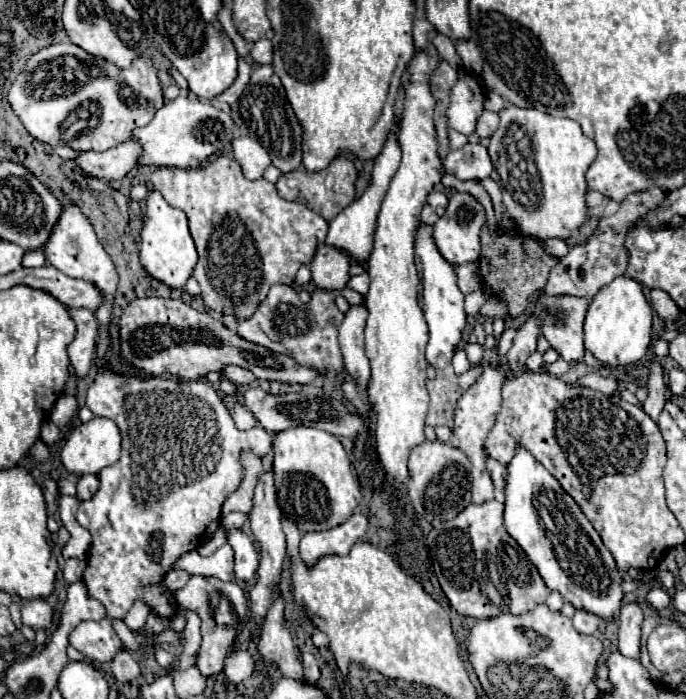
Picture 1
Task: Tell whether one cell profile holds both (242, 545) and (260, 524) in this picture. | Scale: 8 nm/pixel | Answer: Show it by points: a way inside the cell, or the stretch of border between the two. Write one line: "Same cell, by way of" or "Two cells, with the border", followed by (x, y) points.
Two cells, with the border (250, 535), (253, 538), (254, 542), (257, 544), (259, 552), (259, 566), (257, 569), (255, 581), (253, 581), (253, 583)

